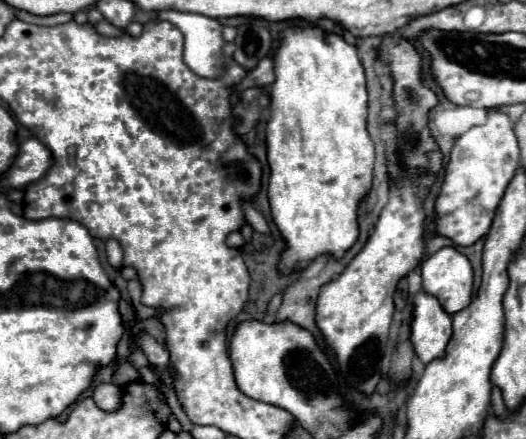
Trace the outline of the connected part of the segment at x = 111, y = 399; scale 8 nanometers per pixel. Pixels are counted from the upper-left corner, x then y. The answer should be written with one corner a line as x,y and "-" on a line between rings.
99,383
95,387
95,403
105,411
117,409
121,403
121,389
113,383

